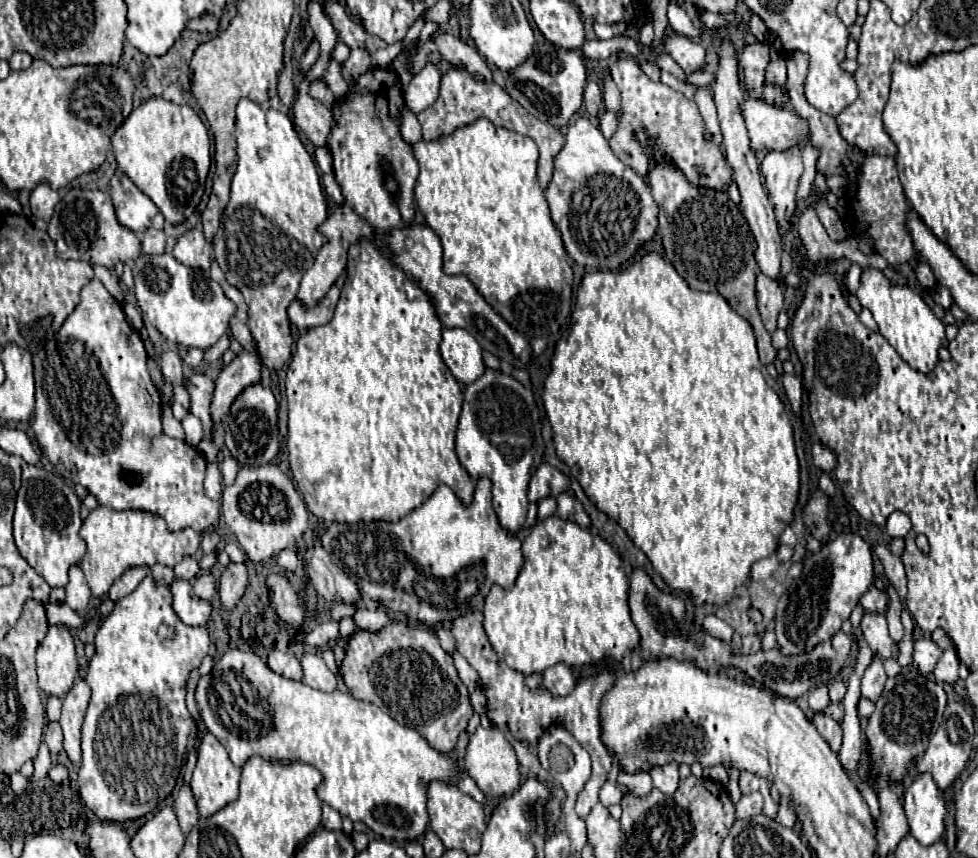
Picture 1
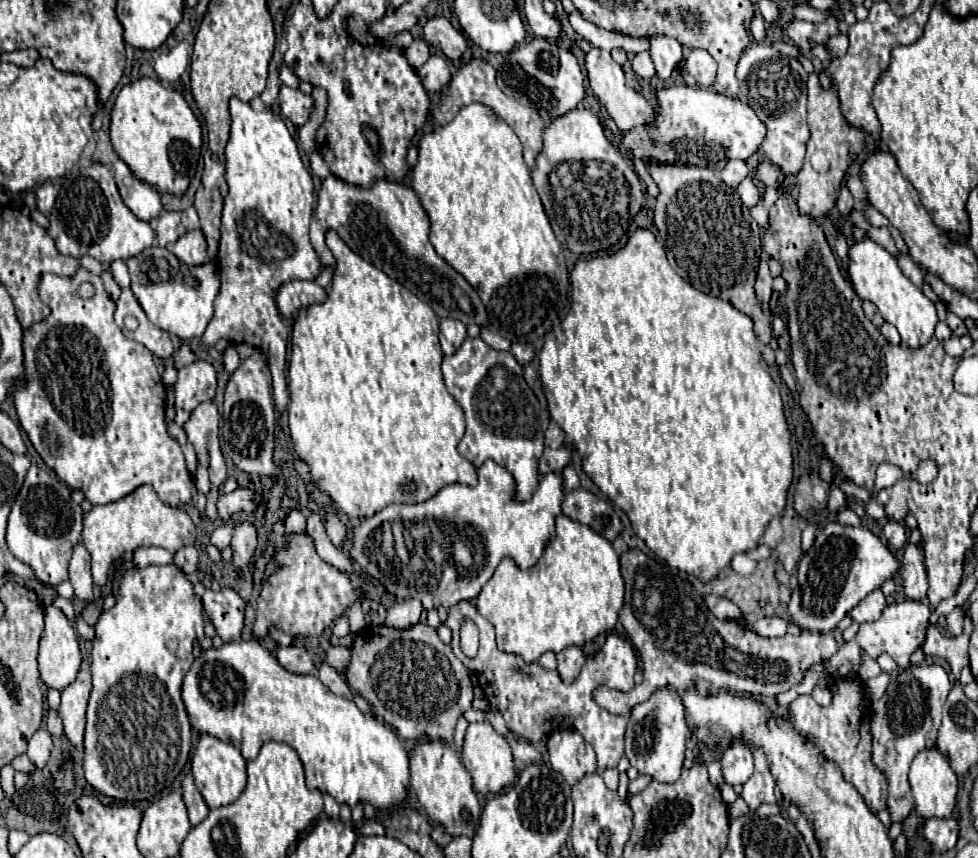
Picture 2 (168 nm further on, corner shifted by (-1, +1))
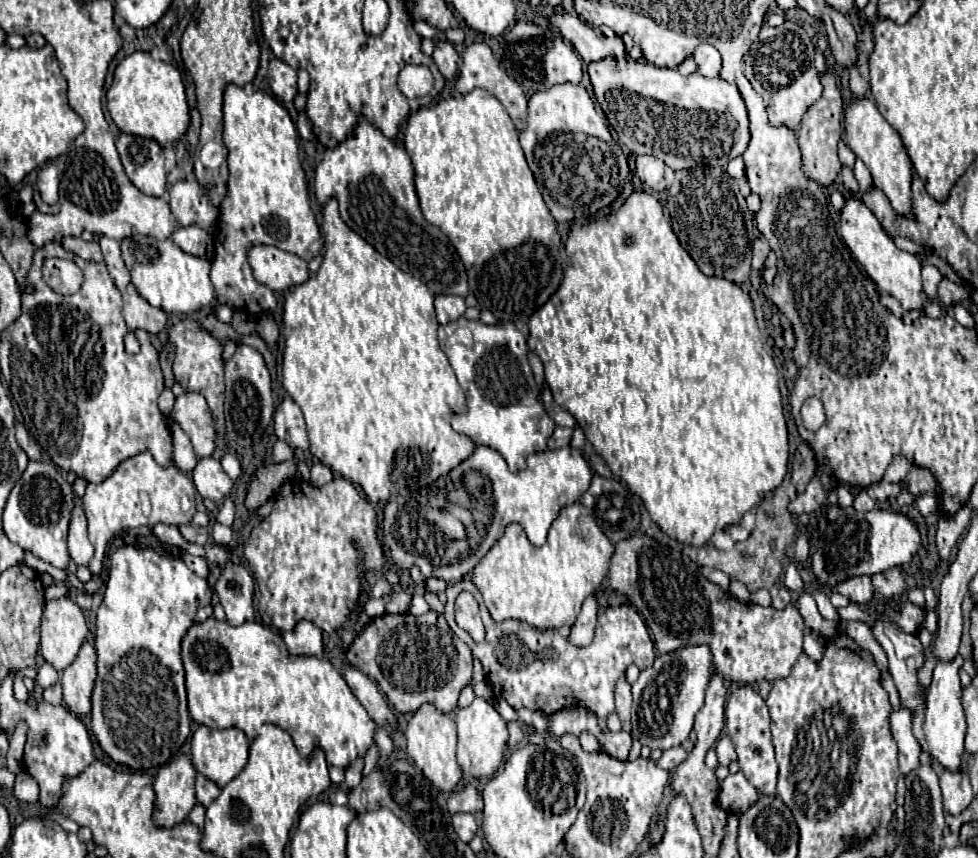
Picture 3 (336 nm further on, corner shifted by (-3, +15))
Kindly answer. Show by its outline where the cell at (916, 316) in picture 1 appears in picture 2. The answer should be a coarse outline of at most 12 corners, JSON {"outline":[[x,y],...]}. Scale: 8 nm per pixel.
{"outline":[[872,239],[850,247],[856,295],[916,349],[934,337],[934,303]]}

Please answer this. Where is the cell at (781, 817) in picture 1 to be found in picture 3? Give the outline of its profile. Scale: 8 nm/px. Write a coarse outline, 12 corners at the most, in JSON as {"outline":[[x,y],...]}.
{"outline":[[742,771],[720,781],[722,809],[744,813],[754,805],[758,791]]}

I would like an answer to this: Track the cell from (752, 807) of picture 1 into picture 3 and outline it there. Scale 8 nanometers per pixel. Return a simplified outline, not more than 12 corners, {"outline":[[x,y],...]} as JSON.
{"outline":[[732,691],[724,733],[740,771],[774,795],[778,763],[766,701]]}

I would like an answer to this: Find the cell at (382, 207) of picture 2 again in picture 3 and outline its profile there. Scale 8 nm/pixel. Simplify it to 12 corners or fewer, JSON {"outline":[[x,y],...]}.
{"outline":[[360,115],[314,191],[430,293],[468,295],[404,147]]}

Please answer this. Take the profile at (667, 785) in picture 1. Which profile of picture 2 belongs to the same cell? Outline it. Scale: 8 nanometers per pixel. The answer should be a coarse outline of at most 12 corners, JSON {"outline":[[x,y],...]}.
{"outline":[[658,689],[632,709],[626,757],[674,783],[688,735],[680,693]]}

